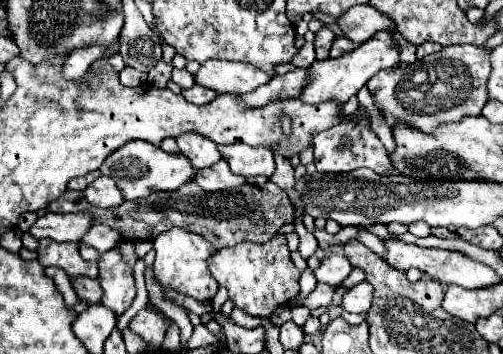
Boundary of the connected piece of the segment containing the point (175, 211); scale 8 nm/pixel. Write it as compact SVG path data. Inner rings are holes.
M194 180L186 182L174 192L154 192L148 198L140 198L134 202L122 202L116 208L96 208L90 206L82 192L66 192L56 202L50 202L48 212L82 212L90 210L94 214L94 224L106 224L122 232L124 238L130 240L154 240L158 234L178 226L188 232L204 236L214 248L230 248L240 242L268 242L284 224L294 222L294 210L284 194L272 180L266 182L264 188L244 184L236 190L222 192L204 192Z

